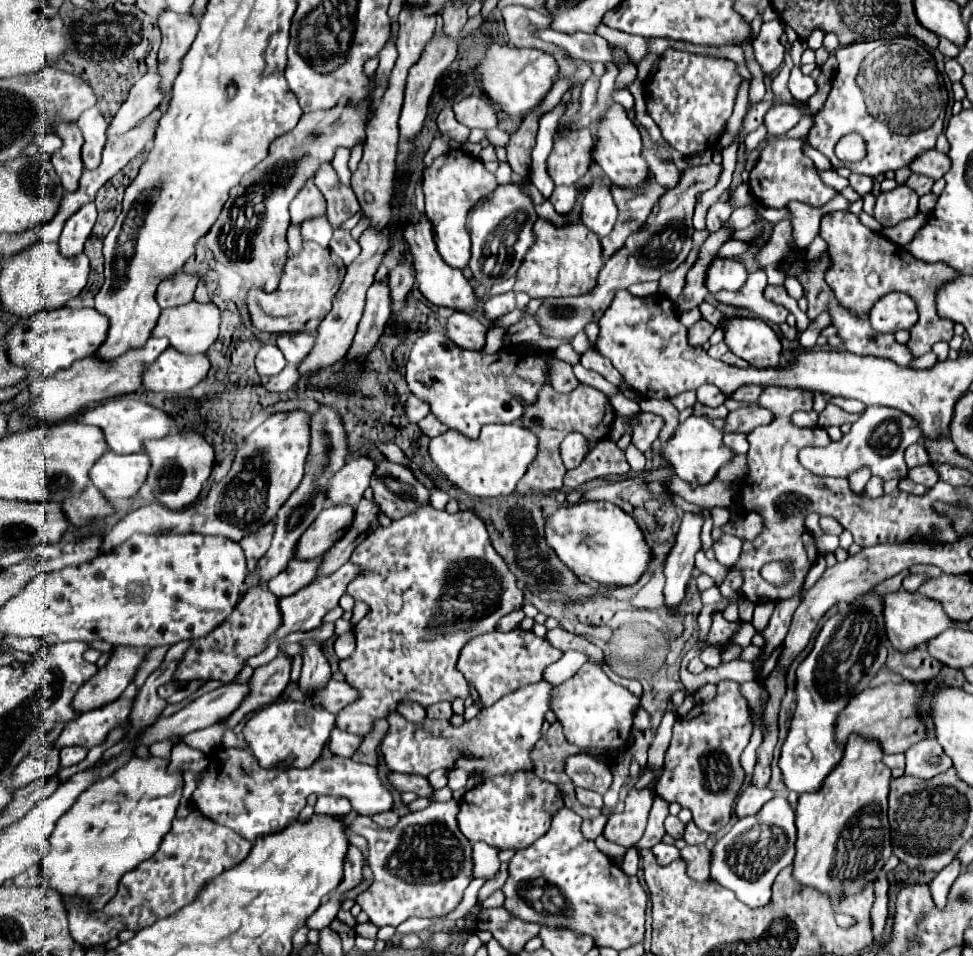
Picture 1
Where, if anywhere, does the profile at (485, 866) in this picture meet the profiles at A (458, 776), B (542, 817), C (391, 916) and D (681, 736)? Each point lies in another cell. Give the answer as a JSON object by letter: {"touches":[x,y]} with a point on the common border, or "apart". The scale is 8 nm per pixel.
{"A":"apart","B":{"touches":[488,844]},"C":{"touches":[473,861]},"D":"apart"}

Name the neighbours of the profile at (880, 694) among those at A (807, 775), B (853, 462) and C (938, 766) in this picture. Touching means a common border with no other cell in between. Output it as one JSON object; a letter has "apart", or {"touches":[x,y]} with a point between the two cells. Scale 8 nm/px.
{"A":{"touches":[840,711]},"B":"apart","C":{"touches":[914,743]}}

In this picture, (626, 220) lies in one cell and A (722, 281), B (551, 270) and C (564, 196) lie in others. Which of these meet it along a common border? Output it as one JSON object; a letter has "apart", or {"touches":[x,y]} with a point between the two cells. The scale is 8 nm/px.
{"A":"apart","B":{"touches":[601,249]},"C":"apart"}

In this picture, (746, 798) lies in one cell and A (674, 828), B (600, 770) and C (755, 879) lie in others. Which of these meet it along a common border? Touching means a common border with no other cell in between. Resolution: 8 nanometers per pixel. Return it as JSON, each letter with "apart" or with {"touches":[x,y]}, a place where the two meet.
{"A":"apart","B":"apart","C":{"touches":[760,809]}}

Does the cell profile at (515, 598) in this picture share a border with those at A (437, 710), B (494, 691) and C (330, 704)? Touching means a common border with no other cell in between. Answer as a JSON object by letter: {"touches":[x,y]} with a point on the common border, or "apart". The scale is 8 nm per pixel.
{"A":{"touches":[437,702]},"B":{"touches":[461,650]},"C":{"touches":[351,702]}}

